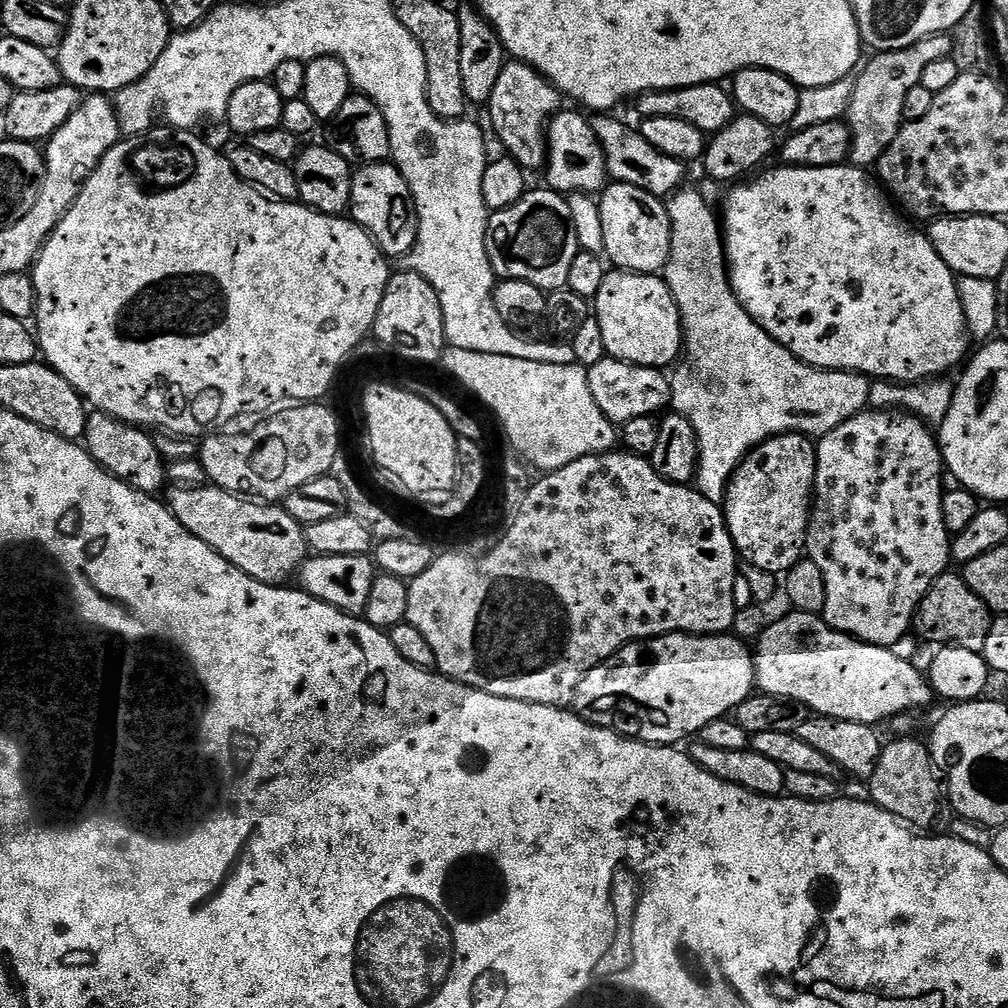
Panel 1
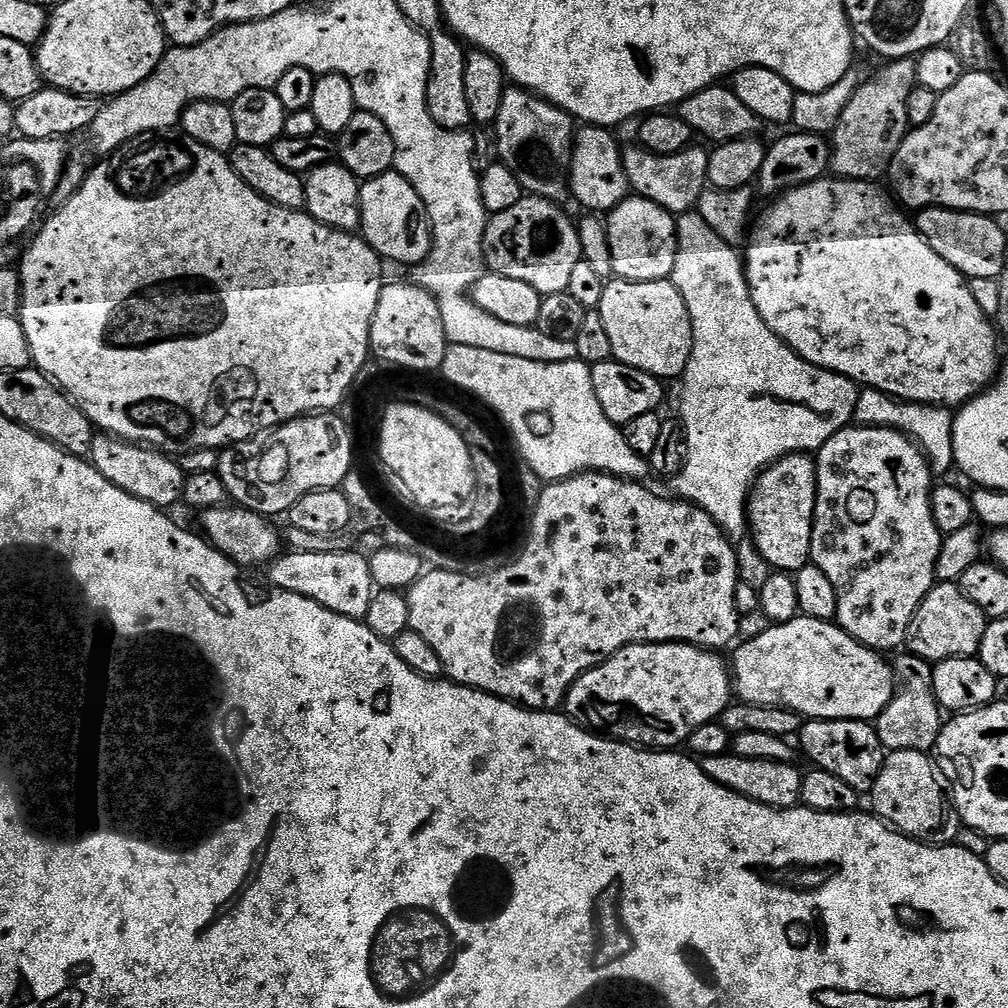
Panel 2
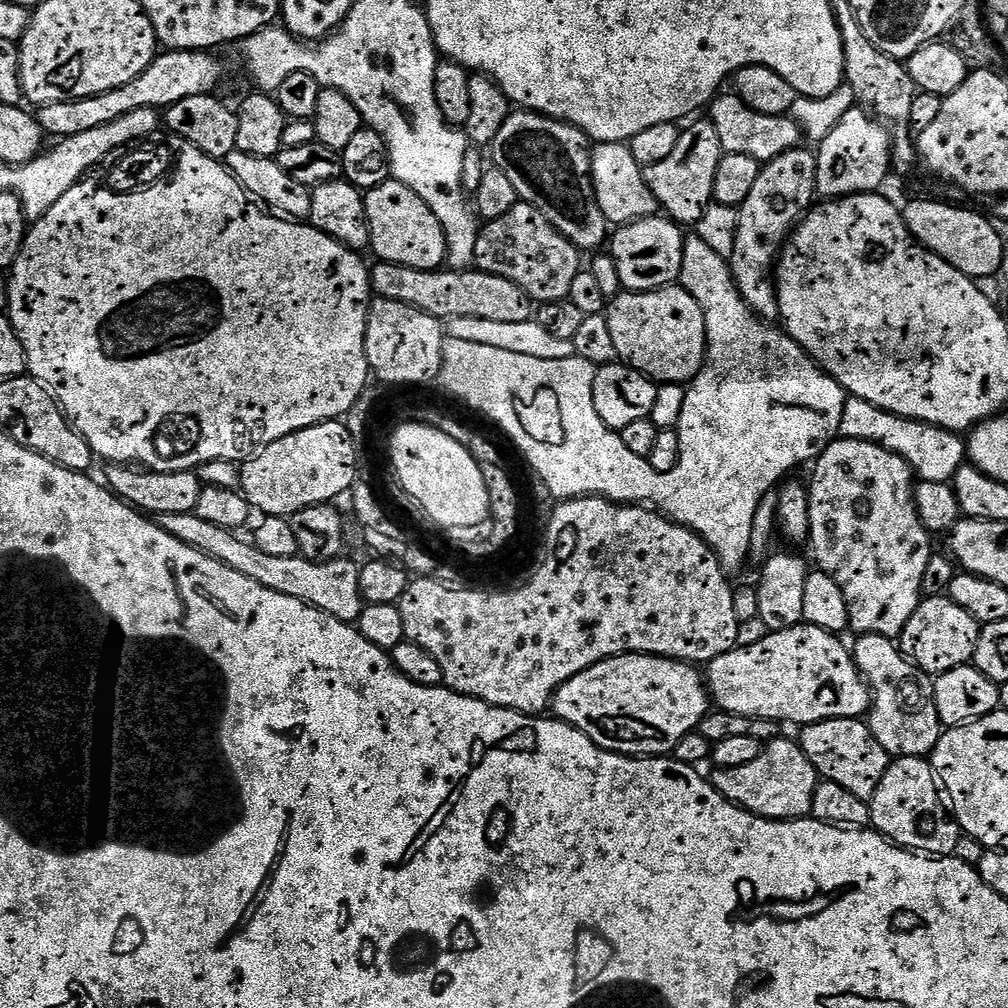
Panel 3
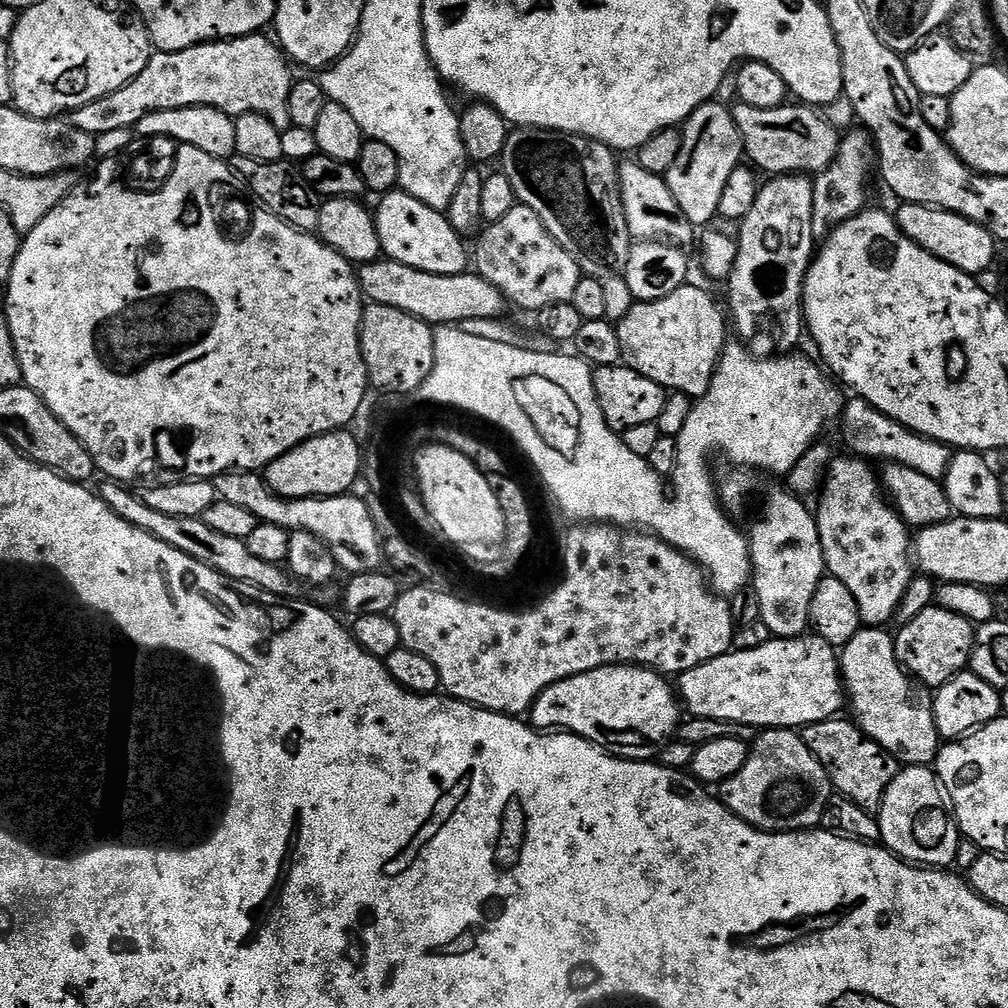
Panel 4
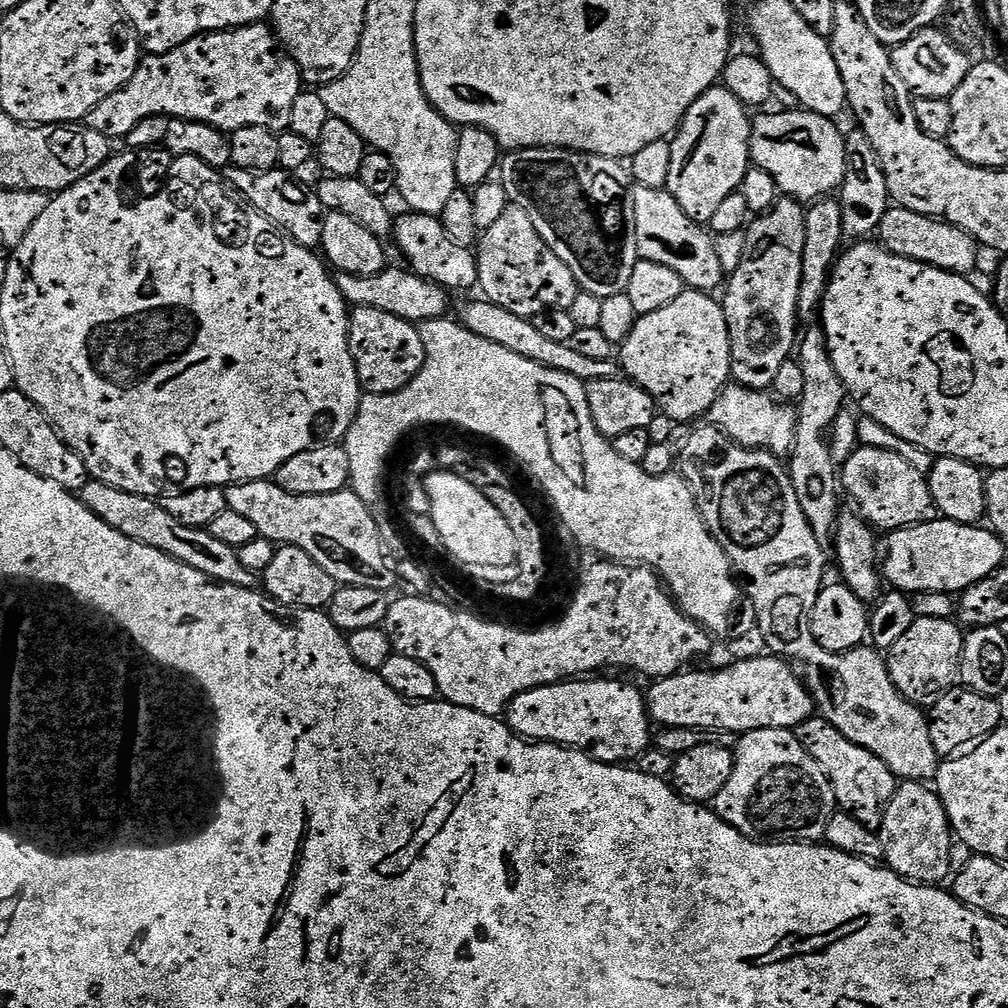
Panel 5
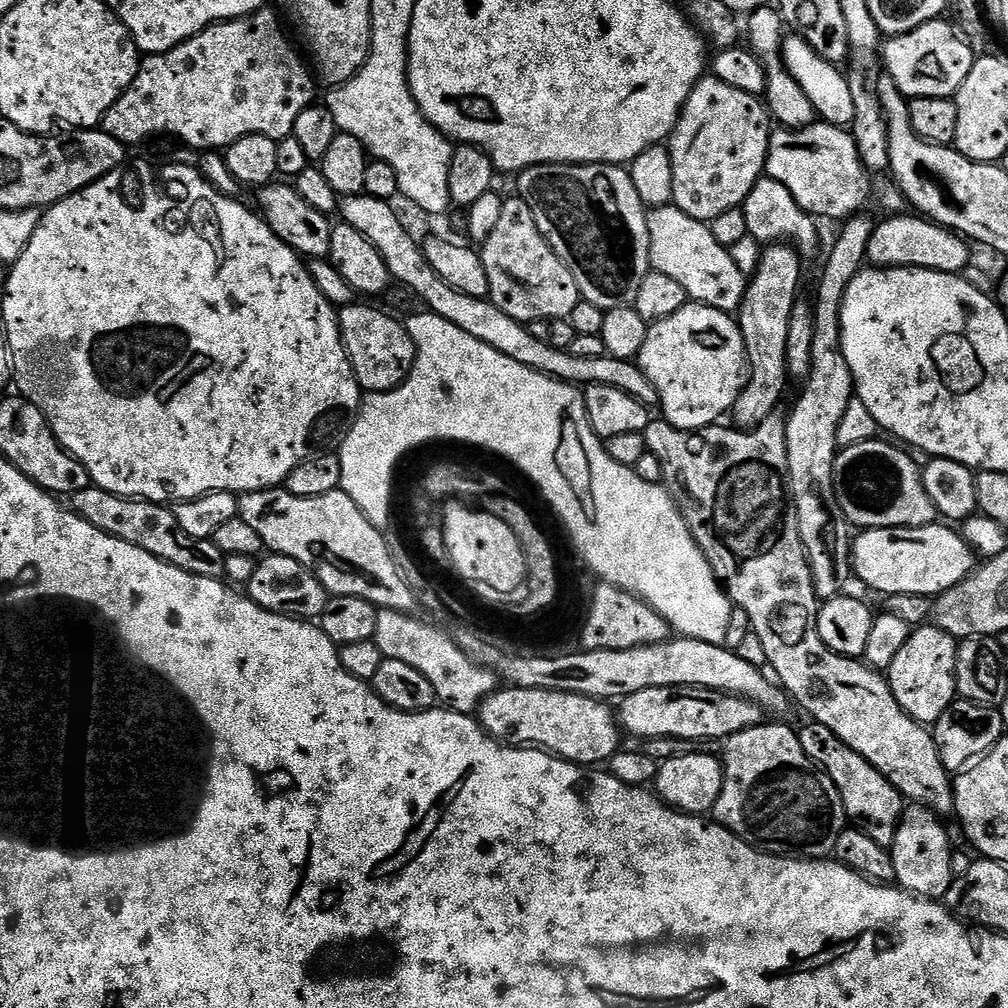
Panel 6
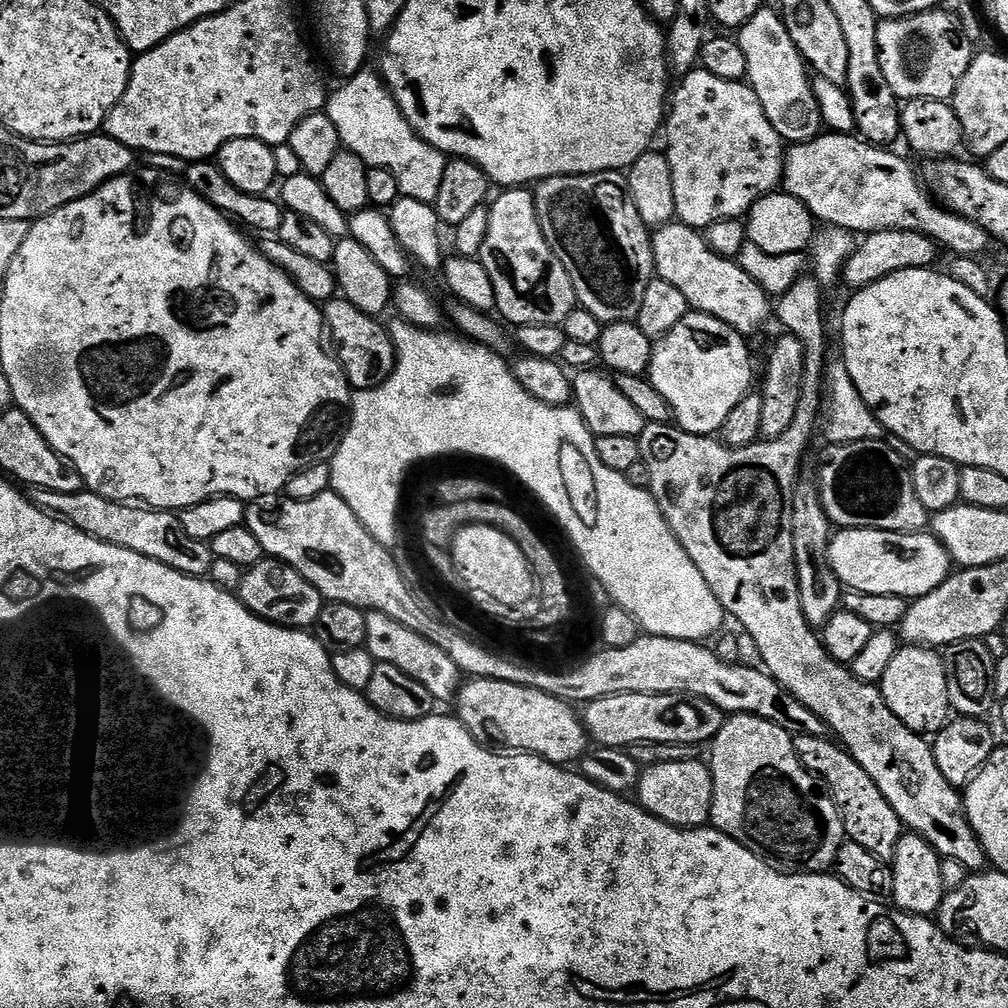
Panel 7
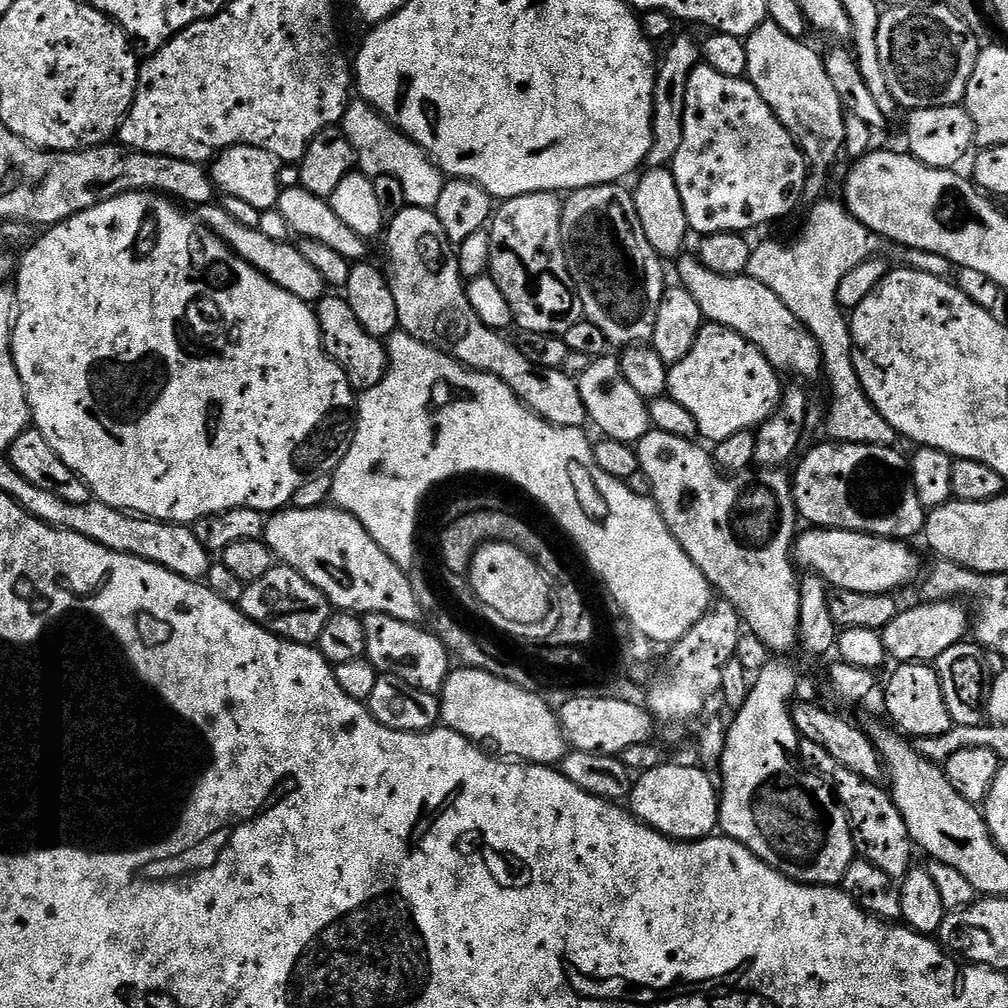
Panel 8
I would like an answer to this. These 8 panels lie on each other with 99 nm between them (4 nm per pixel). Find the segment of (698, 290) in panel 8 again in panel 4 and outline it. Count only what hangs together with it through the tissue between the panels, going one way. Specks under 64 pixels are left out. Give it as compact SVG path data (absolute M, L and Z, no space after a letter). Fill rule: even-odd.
M635 162L621 163L620 171L620 202L626 218L628 232L633 241L659 240L661 244L685 246L693 243L694 225L680 213L678 202L670 194L667 179L658 174L650 174L642 170L642 166ZM693 232L693 236L692 236Z

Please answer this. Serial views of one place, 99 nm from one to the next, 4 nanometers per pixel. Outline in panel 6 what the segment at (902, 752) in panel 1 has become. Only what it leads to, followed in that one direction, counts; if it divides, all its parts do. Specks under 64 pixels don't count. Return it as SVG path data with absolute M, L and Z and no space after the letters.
M905 807L904 816L900 819L900 825L894 834L894 842L890 849L896 884L917 898L937 902L947 897L954 879L950 870L950 858L954 845L940 820L943 819L929 808Z

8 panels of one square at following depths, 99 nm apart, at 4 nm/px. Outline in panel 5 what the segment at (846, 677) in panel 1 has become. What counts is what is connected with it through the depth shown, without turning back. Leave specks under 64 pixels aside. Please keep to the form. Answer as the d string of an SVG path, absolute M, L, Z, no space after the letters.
M765 654L729 665L717 672L681 670L675 676L657 679L653 683L656 685L646 692L649 717L660 728L699 728L706 732L737 734L763 728L794 730L802 722L813 719L812 694L789 661Z

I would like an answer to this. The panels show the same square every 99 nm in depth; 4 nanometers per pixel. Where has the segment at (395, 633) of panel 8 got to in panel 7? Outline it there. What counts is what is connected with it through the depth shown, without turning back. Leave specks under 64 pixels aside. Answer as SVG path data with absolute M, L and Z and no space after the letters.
M369 611L366 615L366 647L379 663L398 666L398 670L410 674L410 678L422 682L422 686L426 686L426 690L430 690L438 702L455 701L462 687L461 670L454 666L454 658L450 658L450 654L422 634L402 626L402 622L394 622L394 618L386 614Z

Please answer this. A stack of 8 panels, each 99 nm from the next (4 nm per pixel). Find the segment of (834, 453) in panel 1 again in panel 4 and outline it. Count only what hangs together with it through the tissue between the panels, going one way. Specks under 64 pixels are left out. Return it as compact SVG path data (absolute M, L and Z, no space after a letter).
M860 458L847 459L833 459L822 480L820 505L814 508L824 567L827 575L838 578L854 594L865 625L888 626L914 579L914 540L908 525L886 499L877 473L872 473L873 465Z

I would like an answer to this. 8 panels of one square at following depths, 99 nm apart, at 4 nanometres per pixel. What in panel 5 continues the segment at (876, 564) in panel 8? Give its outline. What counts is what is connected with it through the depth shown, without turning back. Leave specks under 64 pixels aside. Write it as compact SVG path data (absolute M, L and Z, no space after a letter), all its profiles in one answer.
M937 518L926 522L925 524L912 524L908 528L898 528L887 533L888 536L888 552L886 548L886 555L882 560L882 576L885 581L888 580L893 589L909 594L919 594L921 592L947 592L949 594L963 594L967 588L974 586L978 582L982 582L986 577L992 576L1000 569L1001 564L1005 563L1006 556L1004 556L1004 548L1006 548L1005 541L1001 540L991 528L987 526L977 526L975 524L959 524L953 520L946 520Z

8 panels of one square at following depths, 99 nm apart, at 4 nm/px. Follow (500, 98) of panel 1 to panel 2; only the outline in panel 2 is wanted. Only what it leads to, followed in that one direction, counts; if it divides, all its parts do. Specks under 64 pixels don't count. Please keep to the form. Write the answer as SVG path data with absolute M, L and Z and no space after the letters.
M508 86L502 94L502 110L498 110L494 131L499 163L514 170L525 193L557 202L569 199L572 146L578 131L569 112L526 88Z

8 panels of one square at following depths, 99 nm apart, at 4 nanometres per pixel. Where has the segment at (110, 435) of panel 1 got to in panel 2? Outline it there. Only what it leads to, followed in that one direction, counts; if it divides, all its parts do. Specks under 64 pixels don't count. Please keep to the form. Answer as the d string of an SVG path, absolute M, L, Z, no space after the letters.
M98 434L92 443L90 463L114 486L126 490L142 502L150 502L161 510L171 509L171 504L180 504L184 499L184 482L186 473L173 457L147 446L121 440L118 436Z

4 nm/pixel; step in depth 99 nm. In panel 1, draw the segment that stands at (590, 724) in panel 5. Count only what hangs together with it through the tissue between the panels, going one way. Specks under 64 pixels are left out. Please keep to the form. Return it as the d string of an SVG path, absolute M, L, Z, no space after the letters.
M672 632L669 636L653 636L650 640L642 640L634 644L628 644L621 648L611 660L599 664L582 682L576 691L574 711L576 715L584 719L587 724L594 724L597 728L611 728L612 731L628 737L629 740L641 740L643 744L655 744L657 746L676 746L687 736L695 737L707 724L715 720L725 719L729 714L735 713L736 707L746 702L753 695L756 688L756 661L754 652L745 641L735 634L717 634L714 636L689 636L687 632Z

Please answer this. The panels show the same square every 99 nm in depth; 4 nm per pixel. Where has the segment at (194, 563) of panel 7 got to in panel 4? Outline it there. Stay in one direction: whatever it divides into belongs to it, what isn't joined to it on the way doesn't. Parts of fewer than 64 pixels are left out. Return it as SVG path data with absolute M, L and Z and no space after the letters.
M105 479L104 485L98 488L98 495L104 499L106 506L118 514L130 526L138 526L138 530L146 530L154 538L166 542L166 546L174 546L174 550L182 550L190 558L202 562L222 574L225 580L236 580L240 584L249 584L254 590L269 592L274 598L284 598L288 591L294 587L289 573L279 564L261 562L250 550L246 550L246 542L238 538L229 538L226 534L217 534L206 526L202 518L174 518L174 514L161 514L159 510L150 510L146 502L139 495L136 496L125 485Z

